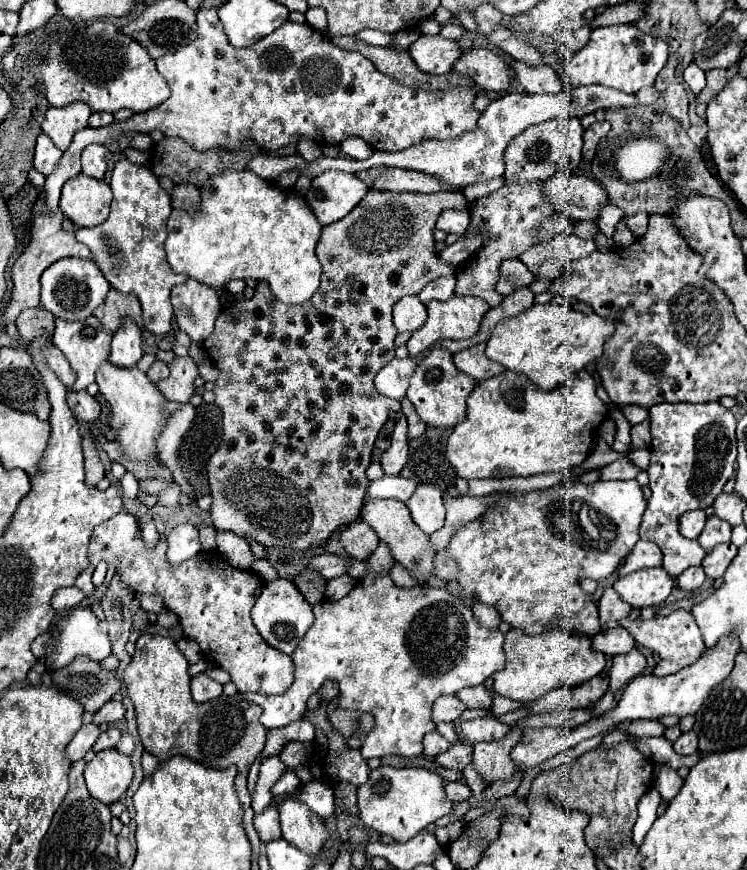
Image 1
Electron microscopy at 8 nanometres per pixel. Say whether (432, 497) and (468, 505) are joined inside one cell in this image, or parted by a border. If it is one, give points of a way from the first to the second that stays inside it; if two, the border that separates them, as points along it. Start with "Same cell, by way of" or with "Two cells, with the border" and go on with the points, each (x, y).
Two cells, with the border (429, 535), (440, 531), (445, 524), (446, 509), (443, 501), (445, 493)

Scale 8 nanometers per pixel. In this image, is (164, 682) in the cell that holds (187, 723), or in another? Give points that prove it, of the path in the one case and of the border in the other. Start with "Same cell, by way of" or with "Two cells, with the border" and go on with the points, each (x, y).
Same cell, by way of (188, 721), (170, 708), (168, 695)

